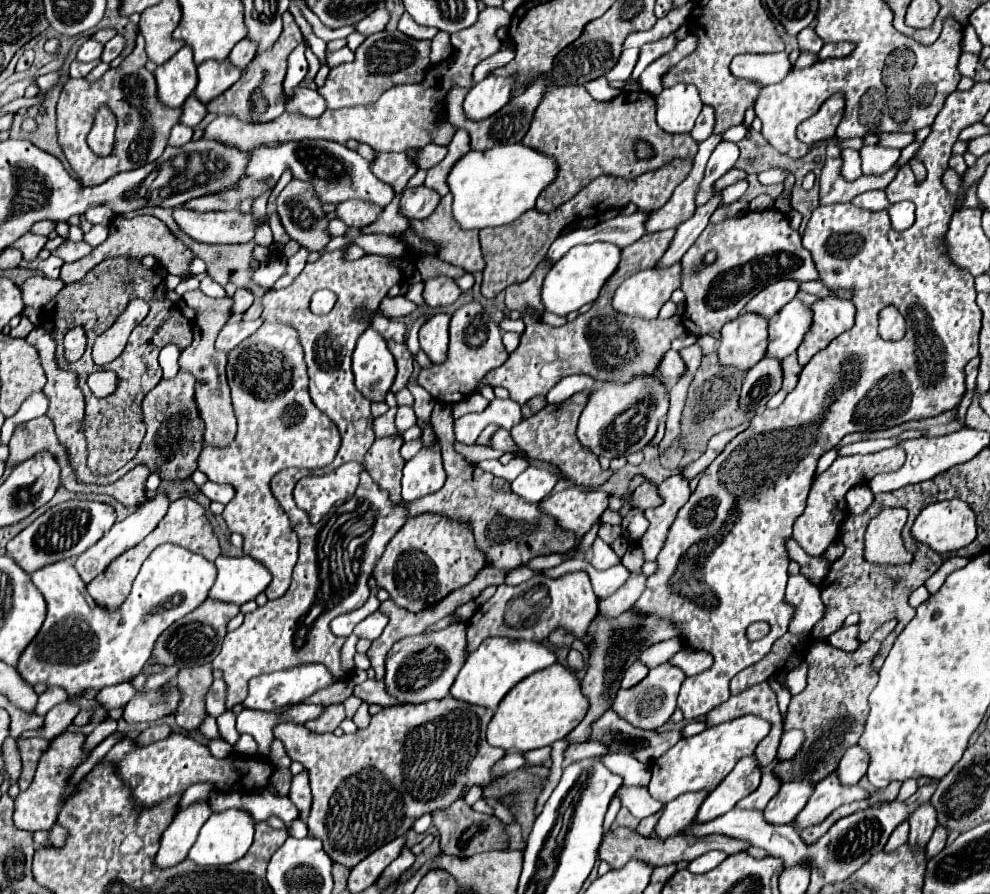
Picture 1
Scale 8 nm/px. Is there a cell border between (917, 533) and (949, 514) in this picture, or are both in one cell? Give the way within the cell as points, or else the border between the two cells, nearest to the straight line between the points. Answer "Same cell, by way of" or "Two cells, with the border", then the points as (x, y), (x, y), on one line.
Same cell, by way of (935, 524)

